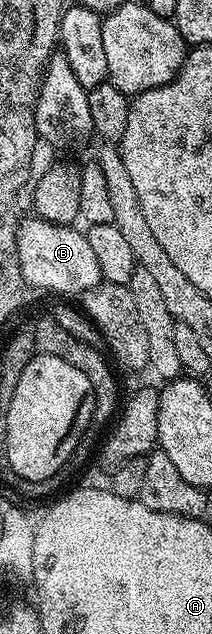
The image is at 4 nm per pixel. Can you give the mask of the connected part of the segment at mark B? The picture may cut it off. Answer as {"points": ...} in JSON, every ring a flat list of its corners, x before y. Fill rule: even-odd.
{"points":[[39,218,31,219,25,224,23,221,16,230,18,262,28,286,33,289,45,288,60,296,80,298,84,292,97,288,102,283,98,258,83,231,79,232,76,226,55,224]]}

